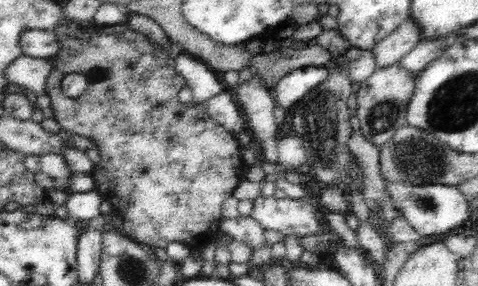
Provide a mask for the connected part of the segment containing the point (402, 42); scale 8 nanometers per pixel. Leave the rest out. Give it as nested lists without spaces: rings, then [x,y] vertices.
[[[413,17],[404,20],[395,32],[385,36],[371,51],[375,55],[377,68],[385,68],[389,65],[399,63],[412,48],[417,46],[423,39],[421,27],[415,23]]]

